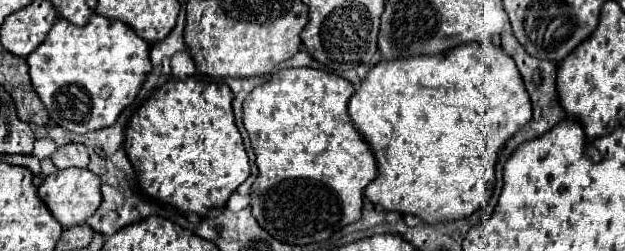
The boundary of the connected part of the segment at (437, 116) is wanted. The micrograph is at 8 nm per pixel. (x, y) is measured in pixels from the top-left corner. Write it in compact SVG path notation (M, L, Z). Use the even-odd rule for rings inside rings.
M467 42L445 50L445 54L423 54L371 66L359 92L349 100L349 116L377 162L377 176L365 188L365 196L385 210L413 214L435 224L437 220L465 218L491 198L497 152L529 122L531 102L515 62L499 46Z

